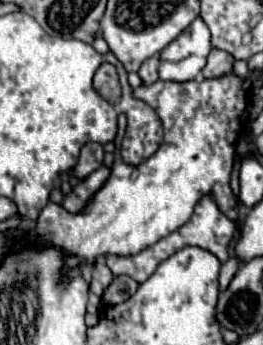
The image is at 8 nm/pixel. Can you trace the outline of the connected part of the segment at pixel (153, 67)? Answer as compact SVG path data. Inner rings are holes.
M153 55L151 59L147 59L145 63L143 63L143 67L139 69L139 75L141 75L141 79L143 79L143 83L155 83L157 79L159 79L159 75L157 75L157 65L159 65L159 55Z

